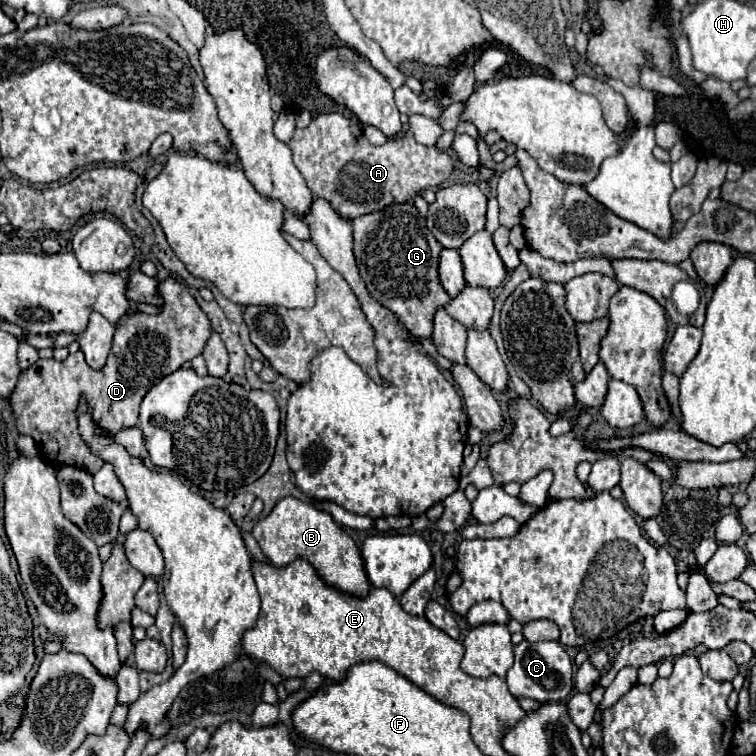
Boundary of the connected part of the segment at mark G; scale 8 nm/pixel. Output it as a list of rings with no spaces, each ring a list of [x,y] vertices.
[[[391,204],[391,208],[353,220],[355,258],[371,296],[397,314],[415,338],[433,336],[433,316],[451,298],[439,282],[441,244],[425,226],[425,218],[413,204]]]

